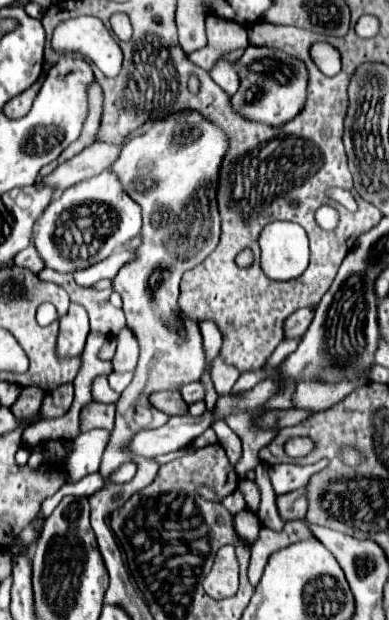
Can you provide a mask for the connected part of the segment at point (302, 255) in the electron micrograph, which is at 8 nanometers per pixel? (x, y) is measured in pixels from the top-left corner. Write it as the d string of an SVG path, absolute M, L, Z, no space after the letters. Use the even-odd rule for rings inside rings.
M274 221L274 223L266 225L258 237L258 245L262 249L260 265L270 279L288 281L288 279L302 275L308 267L308 237L306 237L306 231L298 223Z

